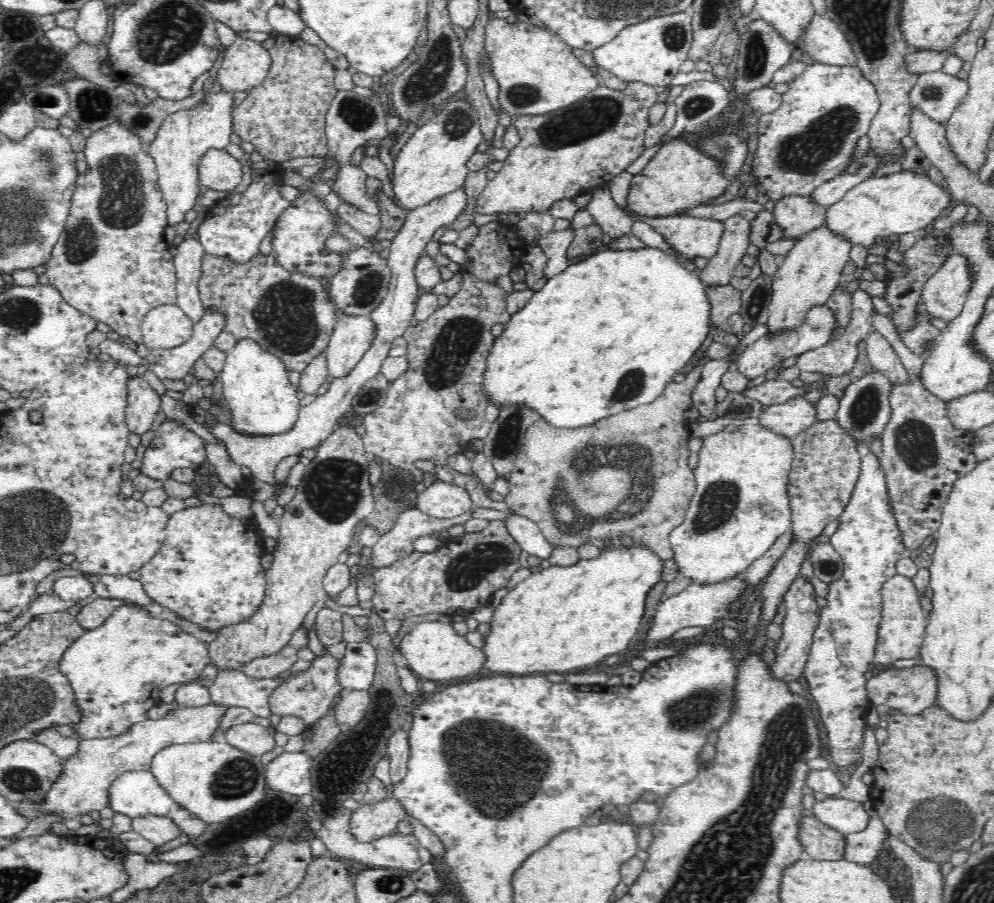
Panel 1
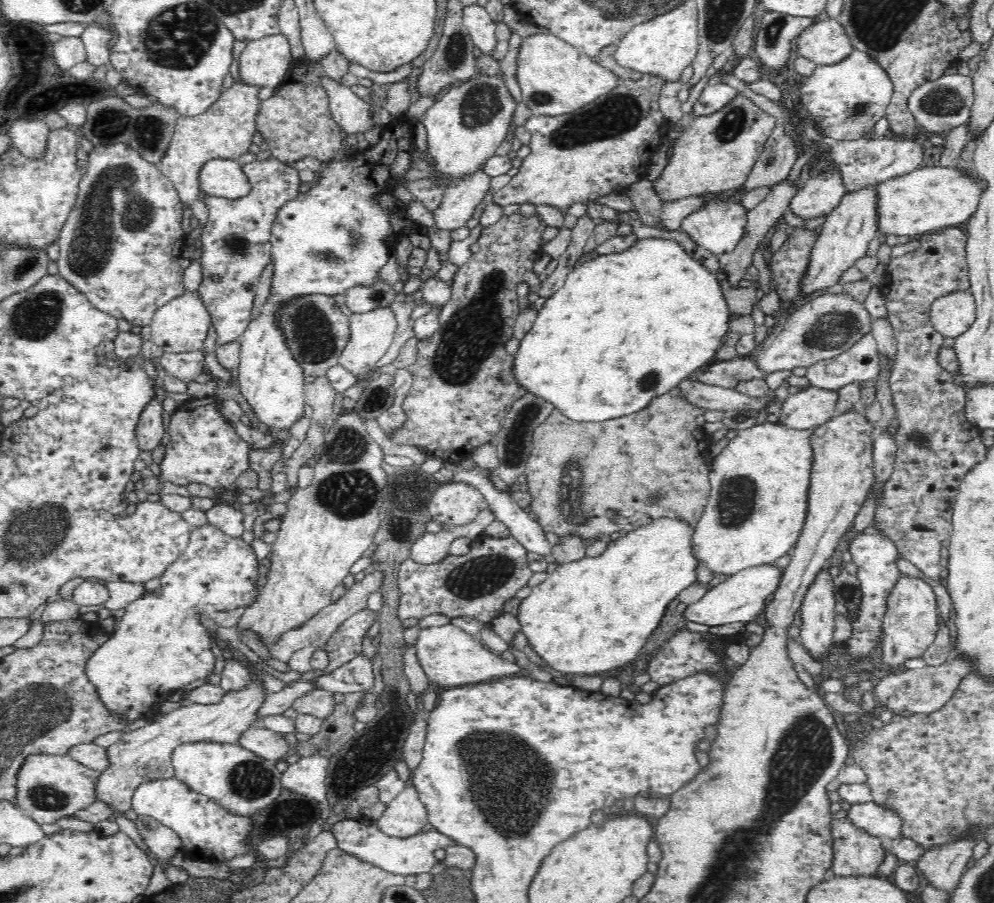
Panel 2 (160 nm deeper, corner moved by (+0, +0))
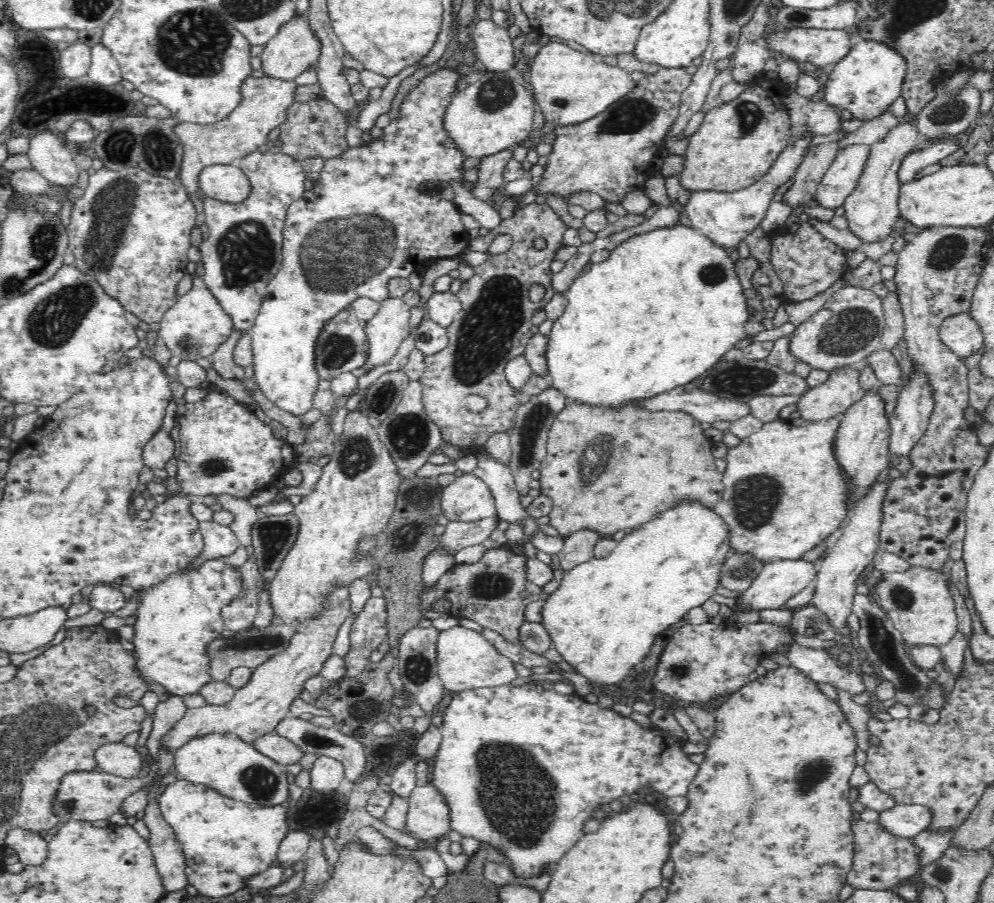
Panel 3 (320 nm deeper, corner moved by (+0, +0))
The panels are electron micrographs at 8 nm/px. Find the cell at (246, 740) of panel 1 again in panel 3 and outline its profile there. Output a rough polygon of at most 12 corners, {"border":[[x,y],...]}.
{"border":[[266,734],[252,747],[279,765],[295,764],[301,752],[288,738]]}

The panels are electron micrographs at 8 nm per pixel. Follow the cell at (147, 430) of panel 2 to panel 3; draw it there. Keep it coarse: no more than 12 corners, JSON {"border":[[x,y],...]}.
{"border":[[160,425],[143,444],[145,466],[164,469],[174,440]]}

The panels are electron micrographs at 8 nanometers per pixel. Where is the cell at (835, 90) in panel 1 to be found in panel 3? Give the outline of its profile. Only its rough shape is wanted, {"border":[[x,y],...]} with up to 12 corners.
{"border":[[856,39],[815,97],[869,123],[899,97],[903,58]]}

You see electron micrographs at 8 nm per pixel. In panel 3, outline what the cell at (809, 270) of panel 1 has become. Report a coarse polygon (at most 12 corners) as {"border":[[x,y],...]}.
{"border":[[910,122],[869,146],[844,200],[846,228],[882,242],[896,226],[901,158],[922,139]]}

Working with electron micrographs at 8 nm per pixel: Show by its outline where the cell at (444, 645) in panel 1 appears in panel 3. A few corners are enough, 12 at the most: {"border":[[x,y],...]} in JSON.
{"border":[[439,631],[446,692],[511,684],[514,663],[481,632]]}

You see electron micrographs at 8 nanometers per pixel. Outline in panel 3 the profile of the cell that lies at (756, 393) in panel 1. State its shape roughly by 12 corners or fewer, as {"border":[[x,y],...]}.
{"border":[[688,383],[630,402],[701,423],[749,413],[749,403]]}

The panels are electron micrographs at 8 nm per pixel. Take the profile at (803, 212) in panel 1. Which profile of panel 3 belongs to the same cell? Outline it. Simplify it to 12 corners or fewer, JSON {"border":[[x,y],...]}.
{"border":[[869,146],[838,150],[814,193],[837,209],[854,192]]}

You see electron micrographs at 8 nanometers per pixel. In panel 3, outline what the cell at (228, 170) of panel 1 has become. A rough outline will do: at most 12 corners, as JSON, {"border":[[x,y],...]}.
{"border":[[234,164],[206,165],[199,188],[232,204],[246,200],[249,178]]}

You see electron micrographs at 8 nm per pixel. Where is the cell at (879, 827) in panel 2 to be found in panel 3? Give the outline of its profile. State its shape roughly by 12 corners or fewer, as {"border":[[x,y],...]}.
{"border":[[896,805],[873,813],[882,830],[910,838],[925,830],[928,809]]}

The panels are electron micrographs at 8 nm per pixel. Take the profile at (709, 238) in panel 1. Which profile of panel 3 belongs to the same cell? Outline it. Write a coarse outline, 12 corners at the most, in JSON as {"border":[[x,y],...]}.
{"border":[[814,136],[734,192],[690,193],[691,228],[728,254],[762,223]]}

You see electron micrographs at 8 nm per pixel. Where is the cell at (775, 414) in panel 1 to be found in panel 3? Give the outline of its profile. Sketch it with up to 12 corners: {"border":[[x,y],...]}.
{"border":[[844,366],[796,402],[800,418],[841,416],[861,399],[860,371]]}

